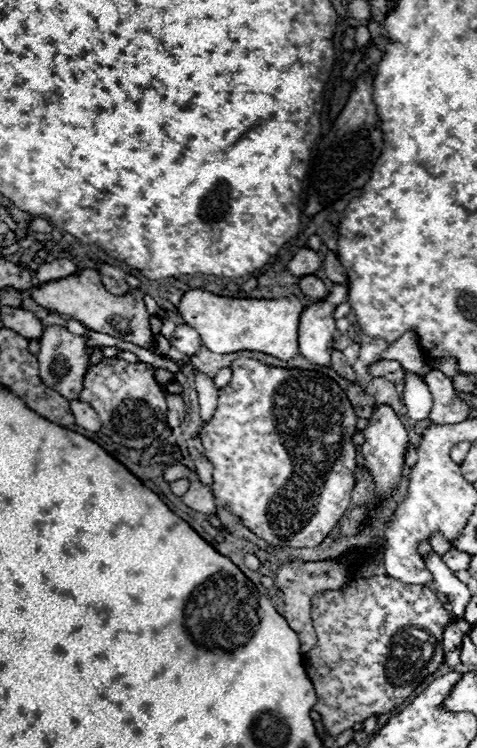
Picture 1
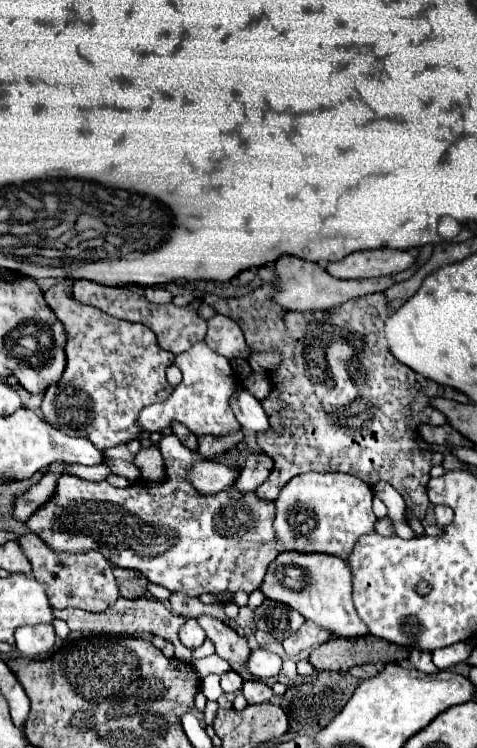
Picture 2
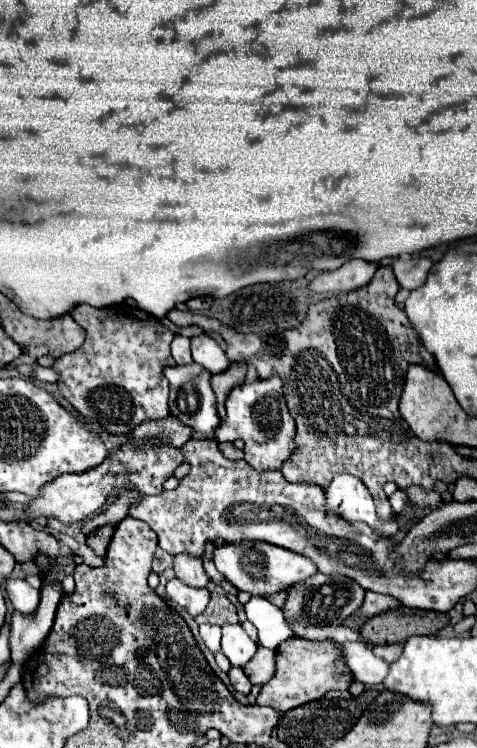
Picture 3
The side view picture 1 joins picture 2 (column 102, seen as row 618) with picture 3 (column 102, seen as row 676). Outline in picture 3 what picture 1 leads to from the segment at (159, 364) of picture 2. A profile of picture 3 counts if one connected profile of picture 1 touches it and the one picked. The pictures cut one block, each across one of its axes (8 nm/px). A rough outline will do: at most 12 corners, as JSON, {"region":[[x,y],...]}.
{"region":[[78,306],[56,360],[88,426],[128,434],[168,410],[174,334],[128,306]]}

